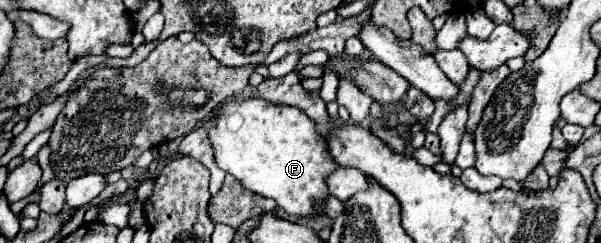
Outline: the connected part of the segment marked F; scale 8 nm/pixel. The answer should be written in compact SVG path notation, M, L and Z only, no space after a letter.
M234 98L212 112L210 120L214 124L208 130L208 140L218 168L232 174L246 190L276 200L292 216L316 214L314 200L322 202L328 192L338 200L348 200L348 196L368 188L366 176L356 168L336 166L332 162L324 136L316 132L316 122L308 120L294 106L274 104L262 98Z

